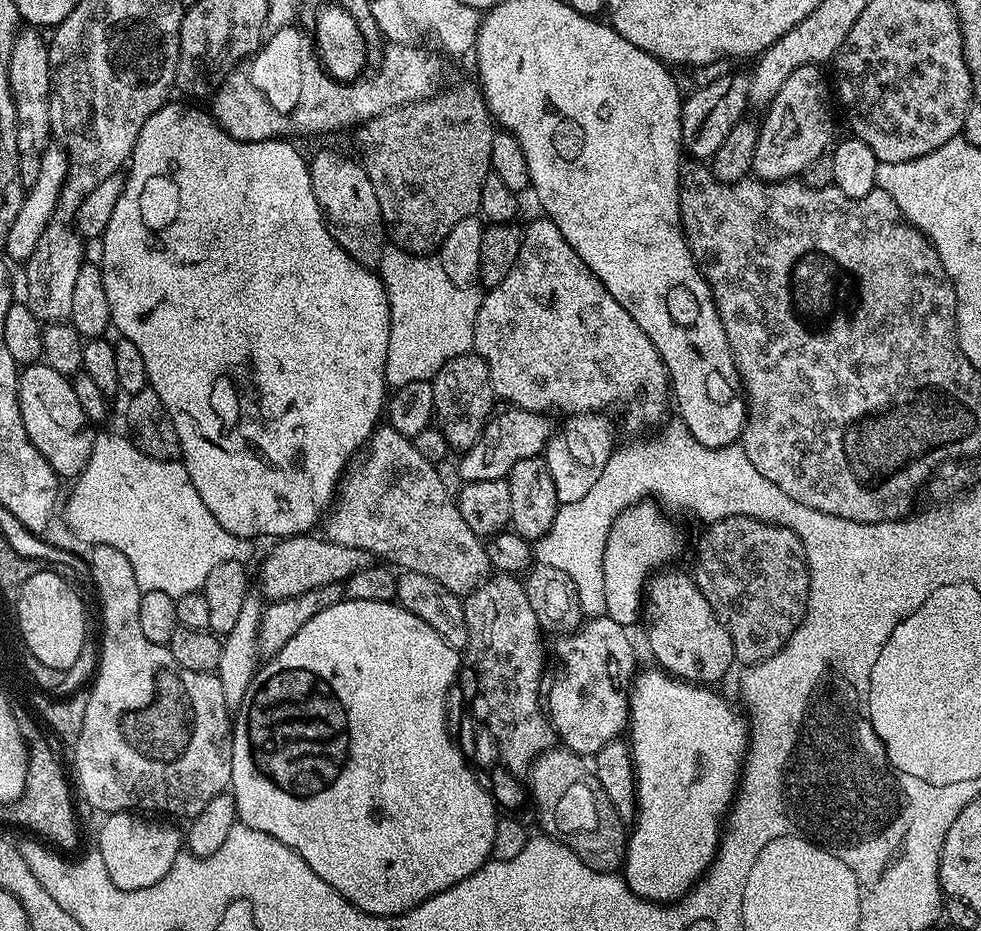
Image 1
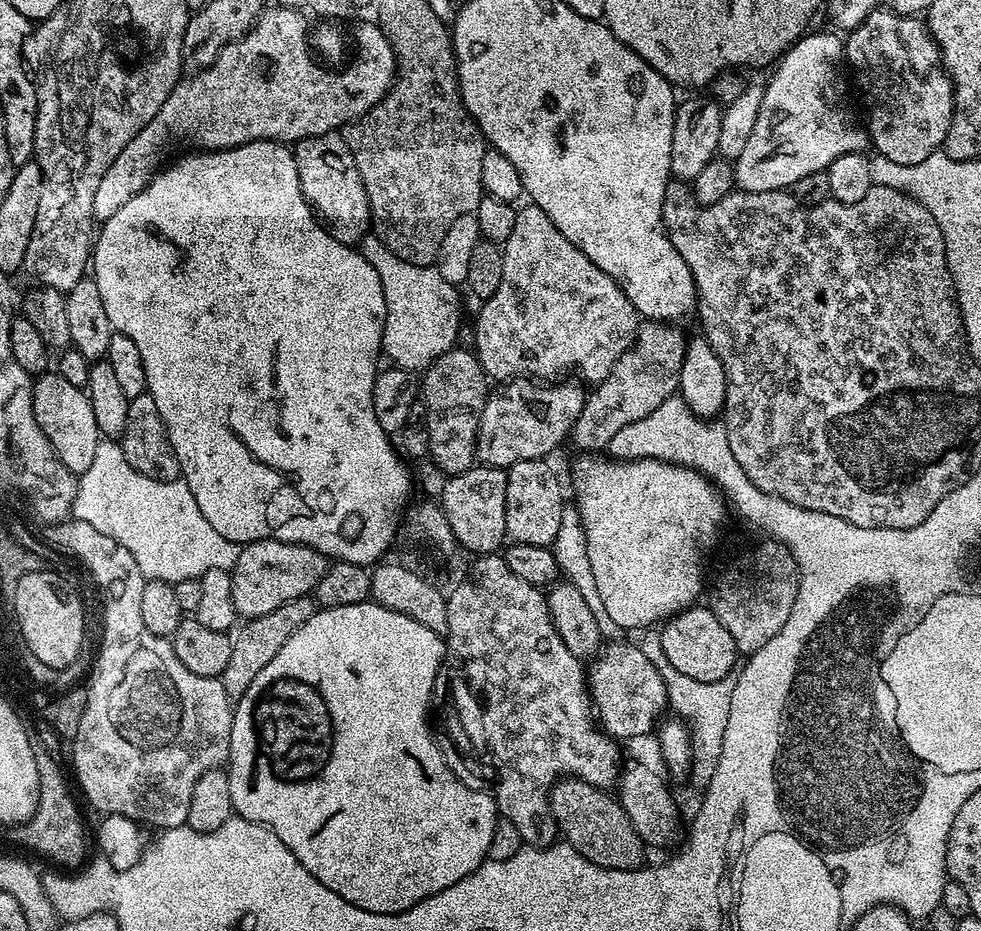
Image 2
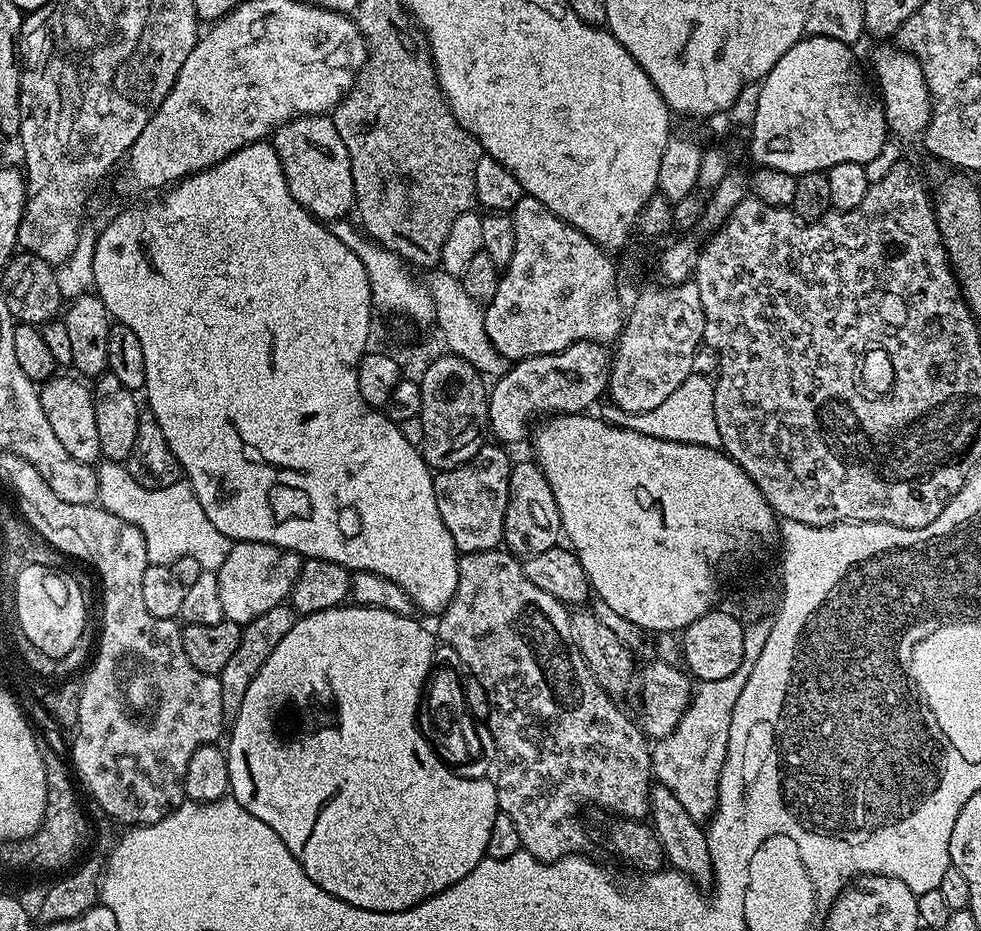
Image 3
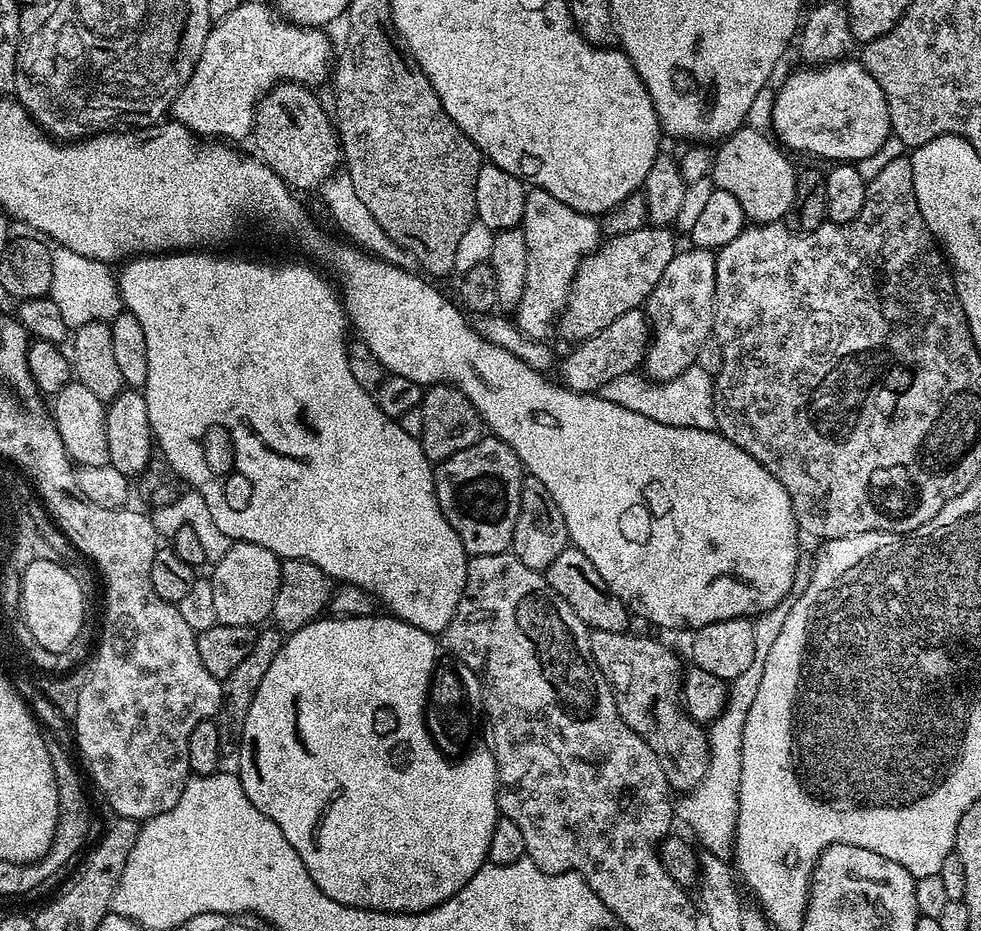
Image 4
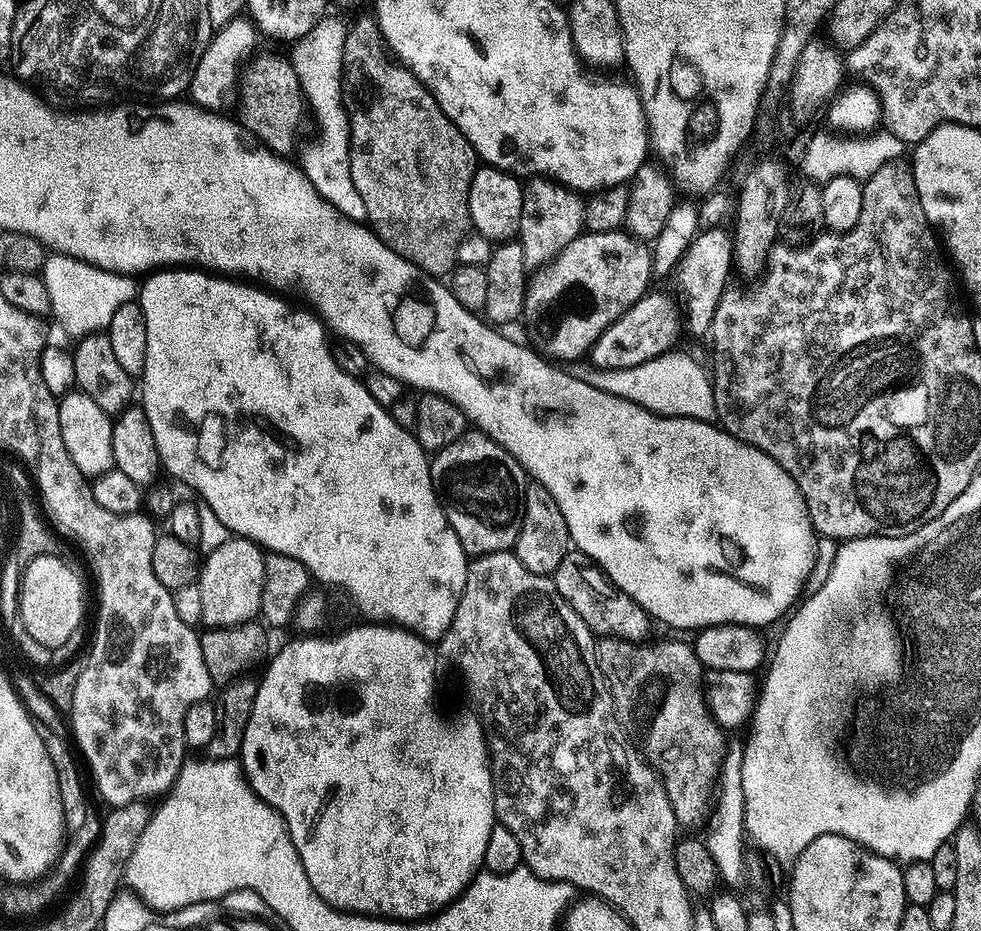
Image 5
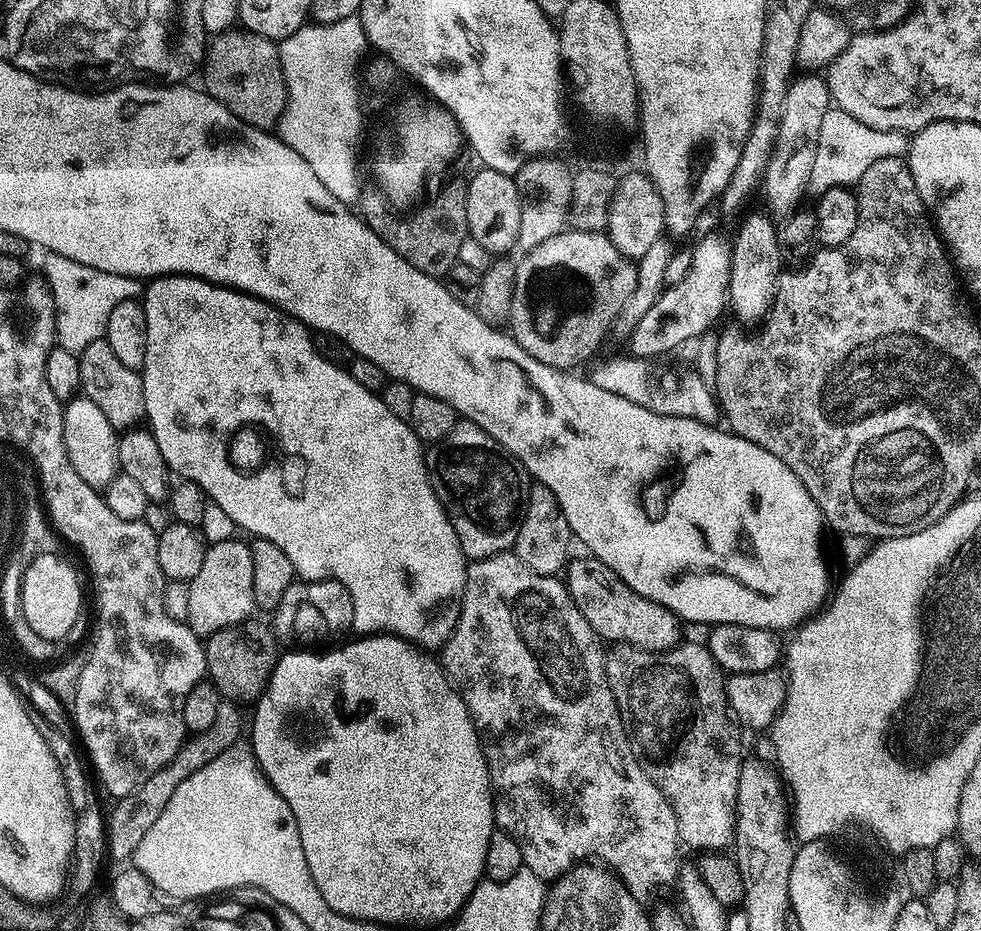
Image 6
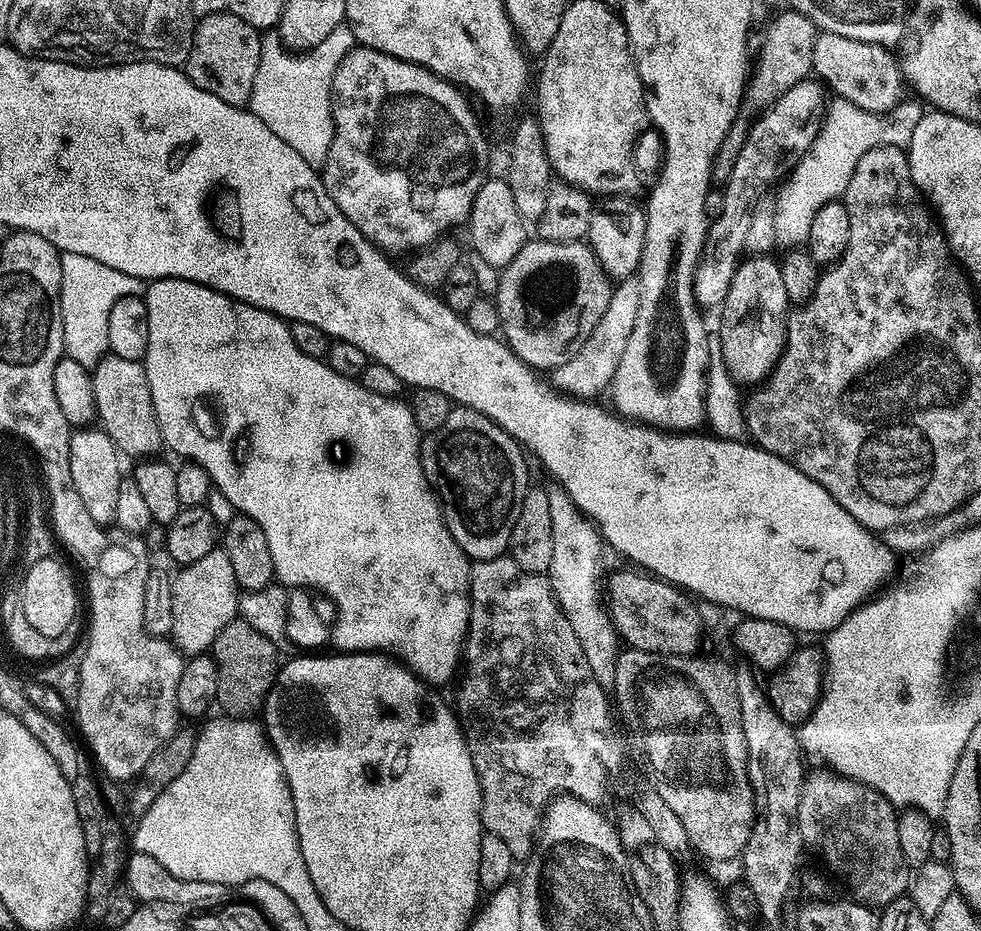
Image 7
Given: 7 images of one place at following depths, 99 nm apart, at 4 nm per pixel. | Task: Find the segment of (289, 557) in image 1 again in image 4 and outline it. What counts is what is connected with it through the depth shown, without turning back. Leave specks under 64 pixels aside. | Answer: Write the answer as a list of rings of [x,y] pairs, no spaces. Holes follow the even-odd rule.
[[[234,542],[222,558],[215,561],[216,568],[210,573],[212,589],[214,590],[214,614],[218,624],[229,624],[230,626],[242,626],[243,628],[252,628],[256,624],[263,625],[264,619],[272,616],[272,611],[278,598],[280,589],[280,577],[282,575],[281,557],[274,555],[266,546],[257,544],[245,544],[243,542]]]

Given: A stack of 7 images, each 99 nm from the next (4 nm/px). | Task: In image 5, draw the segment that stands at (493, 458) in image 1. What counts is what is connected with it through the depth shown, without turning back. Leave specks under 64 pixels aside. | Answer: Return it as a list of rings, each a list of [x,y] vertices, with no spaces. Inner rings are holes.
[[[655,290],[649,291],[630,310],[626,310],[613,322],[594,342],[590,360],[597,368],[622,369],[630,366],[642,366],[642,362],[650,362],[663,356],[677,347],[676,339],[682,332],[682,308],[668,296]]]

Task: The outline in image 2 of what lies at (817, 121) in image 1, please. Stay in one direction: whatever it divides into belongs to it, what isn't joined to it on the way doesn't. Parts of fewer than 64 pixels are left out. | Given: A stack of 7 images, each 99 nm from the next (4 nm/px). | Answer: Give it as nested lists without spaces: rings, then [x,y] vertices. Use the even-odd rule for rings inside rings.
[[[814,32],[807,33],[797,40],[779,57],[776,70],[773,72],[770,80],[765,83],[762,105],[759,106],[758,119],[754,122],[753,133],[750,134],[749,141],[746,142],[745,147],[736,159],[733,161],[733,168],[735,170],[735,187],[742,192],[748,193],[766,193],[786,190],[796,184],[799,178],[804,178],[807,174],[814,174],[825,171],[830,162],[834,162],[835,158],[840,157],[842,154],[864,152],[870,144],[868,139],[867,129],[860,123],[856,122],[854,114],[850,108],[848,102],[848,96],[846,94],[846,82],[842,74],[844,71],[845,59],[844,59],[844,43],[843,39],[834,32]]]

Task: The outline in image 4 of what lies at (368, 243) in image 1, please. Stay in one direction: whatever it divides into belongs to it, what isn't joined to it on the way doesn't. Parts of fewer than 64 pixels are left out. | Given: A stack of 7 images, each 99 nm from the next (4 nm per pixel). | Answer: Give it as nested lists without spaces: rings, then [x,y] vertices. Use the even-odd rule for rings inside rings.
[[[291,82],[275,84],[271,91],[261,98],[256,106],[256,117],[252,123],[251,139],[256,139],[256,148],[259,159],[269,164],[284,183],[293,190],[299,188],[319,189],[329,176],[337,171],[336,167],[342,164],[342,149],[340,138],[336,130],[333,117],[320,105],[320,100],[315,96],[311,87]]]

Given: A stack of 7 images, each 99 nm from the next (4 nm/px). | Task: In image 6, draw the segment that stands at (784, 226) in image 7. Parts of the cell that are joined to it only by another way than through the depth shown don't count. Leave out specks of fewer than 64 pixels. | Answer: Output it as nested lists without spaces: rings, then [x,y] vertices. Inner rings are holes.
[[[829,107],[826,118],[822,118],[822,130],[818,133],[818,154],[814,154],[808,192],[818,198],[826,190],[855,186],[860,183],[862,174],[866,174],[866,170],[878,162],[878,158],[907,157],[909,143],[905,133],[862,126],[858,118],[850,118],[850,114],[838,107]]]

